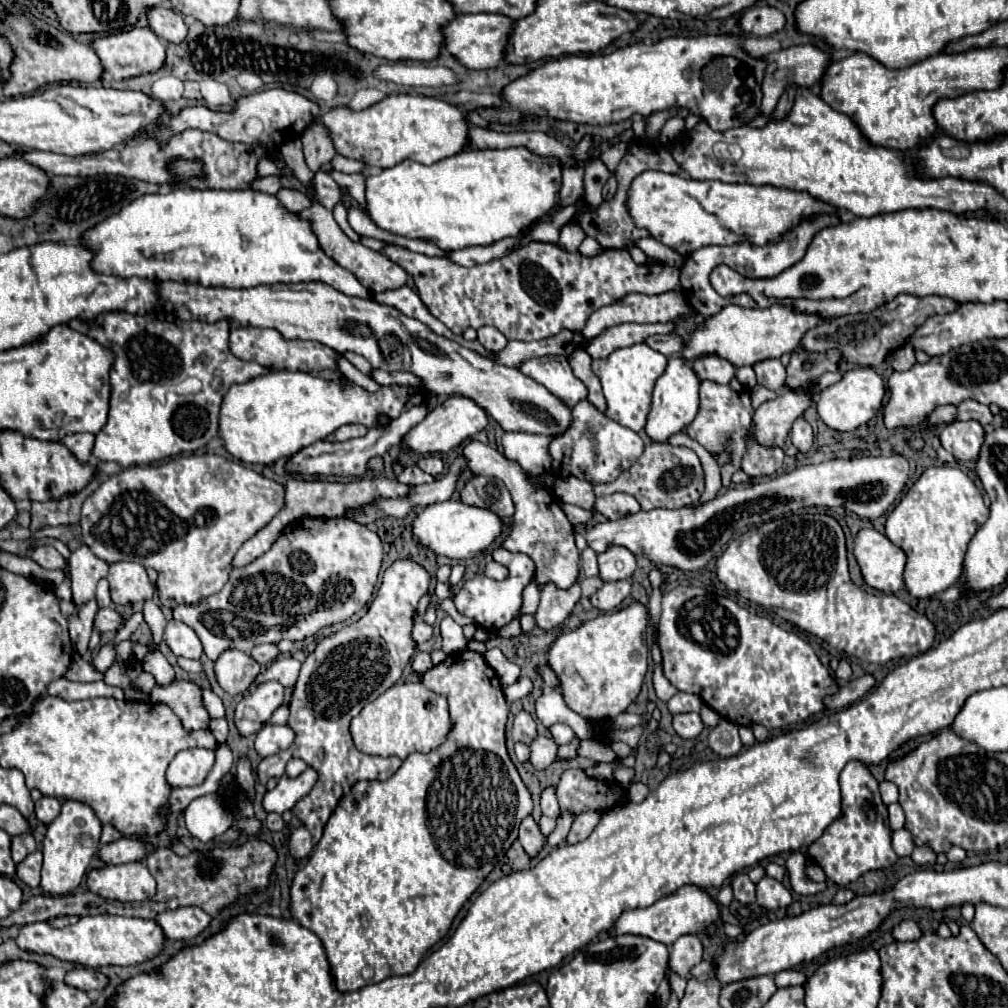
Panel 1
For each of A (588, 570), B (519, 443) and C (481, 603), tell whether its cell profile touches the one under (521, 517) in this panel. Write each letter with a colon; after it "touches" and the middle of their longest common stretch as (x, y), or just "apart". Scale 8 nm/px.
A: touches (579, 561)
B: touches (514, 460)
C: touches (524, 554)

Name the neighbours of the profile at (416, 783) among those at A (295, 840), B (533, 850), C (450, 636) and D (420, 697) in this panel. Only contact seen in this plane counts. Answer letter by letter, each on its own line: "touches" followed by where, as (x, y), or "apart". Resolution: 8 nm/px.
A: touches (310, 854)
B: touches (522, 820)
C: touches (456, 651)
D: touches (449, 717)

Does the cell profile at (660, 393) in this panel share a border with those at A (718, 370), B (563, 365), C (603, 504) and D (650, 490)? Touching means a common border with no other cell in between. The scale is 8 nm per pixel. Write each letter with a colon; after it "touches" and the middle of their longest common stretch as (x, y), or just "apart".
A: touches (694, 371)
B: apart
C: apart
D: touches (657, 441)

